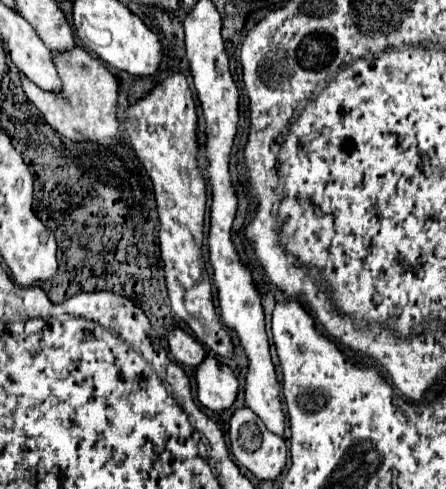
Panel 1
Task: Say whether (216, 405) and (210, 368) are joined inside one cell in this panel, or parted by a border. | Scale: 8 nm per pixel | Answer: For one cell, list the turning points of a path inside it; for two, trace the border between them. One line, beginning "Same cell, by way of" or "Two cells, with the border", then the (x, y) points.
Same cell, by way of (205, 395)

